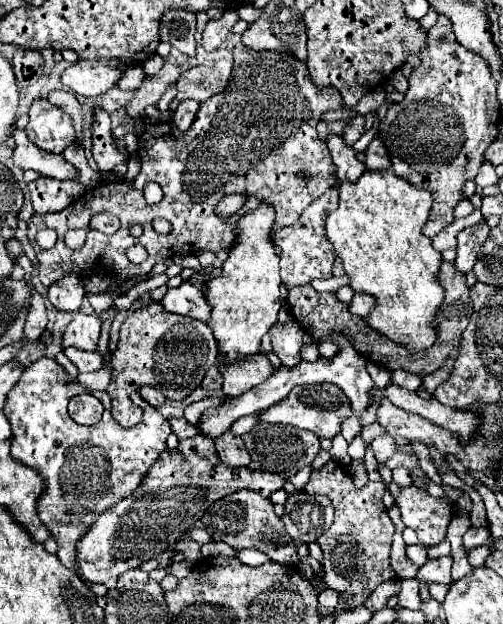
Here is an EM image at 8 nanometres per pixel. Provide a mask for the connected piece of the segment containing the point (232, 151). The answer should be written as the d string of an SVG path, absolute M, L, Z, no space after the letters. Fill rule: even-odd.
M236 46L234 48L234 68L232 68L232 78L228 80L228 86L208 98L204 104L200 104L198 116L194 120L194 124L190 126L190 130L186 130L184 134L170 122L166 124L152 124L146 116L144 118L144 132L140 136L140 162L142 162L142 170L140 174L132 180L132 184L128 185L123 182L122 178L113 178L102 180L96 188L86 190L84 196L74 202L72 206L68 206L66 210L58 212L58 214L34 214L28 220L28 238L30 244L34 246L36 254L38 254L38 272L40 272L40 282L44 286L52 286L52 282L58 282L60 278L64 278L66 274L78 274L82 278L90 276L90 268L102 268L108 270L106 276L116 276L116 278L128 278L128 276L140 276L140 274L148 274L150 268L154 264L158 264L160 260L172 258L174 254L186 254L186 252L220 252L220 250L230 250L234 246L236 240L236 222L240 216L256 210L262 202L274 206L276 210L276 218L272 224L272 234L284 226L292 226L292 222L296 222L300 218L300 214L304 212L304 208L308 208L308 204L324 194L324 190L332 188L336 184L334 180L334 164L332 164L332 156L330 150L326 146L326 140L320 140L318 132L316 132L316 124L320 122L322 114L328 110L340 110L342 102L340 102L340 94L336 94L336 90L328 88L328 90L316 90L314 82L308 78L308 66L304 62L300 62L298 58L292 58L290 54L276 54L276 52L254 52L248 50L246 46ZM298 170L310 170L310 180L300 180L296 176ZM148 182L158 182L164 190L164 198L162 202L148 206L142 190ZM234 192L246 192L248 194L248 202L244 204L244 208L226 218L220 220L214 214L214 206L218 204L218 200L224 194L234 194ZM100 208L100 212L110 212L116 214L122 222L120 230L112 236L94 236L94 230L90 230L90 218L92 214L96 214ZM154 218L166 218L172 222L172 232L170 234L158 234L152 230L152 220ZM130 224L140 224L144 228L144 234L140 238L132 238L128 234ZM40 228L54 228L58 232L58 242L54 248L44 250L36 244L36 232ZM76 228L84 228L88 232L86 244L82 250L66 250L64 246L64 232L66 230L76 230ZM134 244L142 244L148 252L148 258L142 264L132 264L126 258L126 250Z

